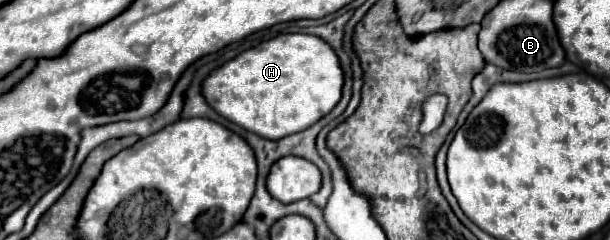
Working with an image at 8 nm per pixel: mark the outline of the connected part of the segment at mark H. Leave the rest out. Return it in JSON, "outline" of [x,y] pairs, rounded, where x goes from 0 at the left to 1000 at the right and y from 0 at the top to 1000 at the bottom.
{"outline":[[[498,138],[456,146],[433,171],[331,338],[338,429],[367,496],[433,579],[462,579],[515,521],[557,421],[561,288],[554,238],[528,163]]]}

